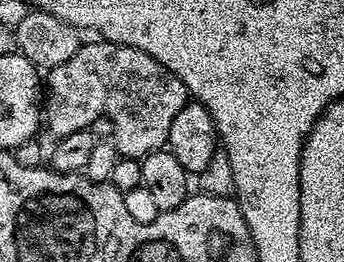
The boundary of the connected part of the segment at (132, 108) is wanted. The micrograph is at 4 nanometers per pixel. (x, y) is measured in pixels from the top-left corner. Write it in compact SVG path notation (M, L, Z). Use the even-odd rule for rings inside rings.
M92 39L92 42L81 44L78 51L74 51L74 55L70 55L70 59L66 59L66 63L58 63L58 67L47 70L46 73L46 92L42 97L42 117L46 122L46 129L53 133L53 138L59 139L66 135L74 135L78 131L92 127L99 117L108 117L108 121L112 124L112 141L116 144L117 154L121 158L137 158L142 159L148 153L157 153L159 149L165 148L168 144L168 136L170 135L170 123L174 123L174 115L178 115L178 111L182 111L182 107L187 105L190 98L188 89L182 83L182 79L178 79L171 73L166 66L158 63L156 57L146 55L146 51L135 49L134 47L126 47L119 45L116 41L105 41L103 39Z

